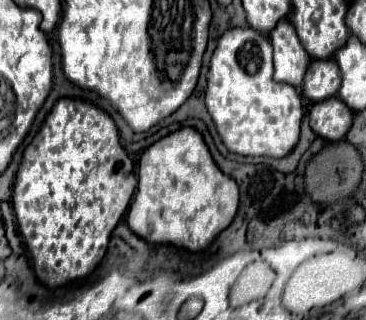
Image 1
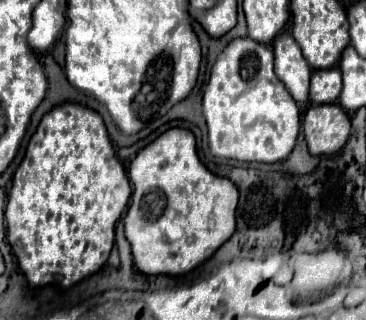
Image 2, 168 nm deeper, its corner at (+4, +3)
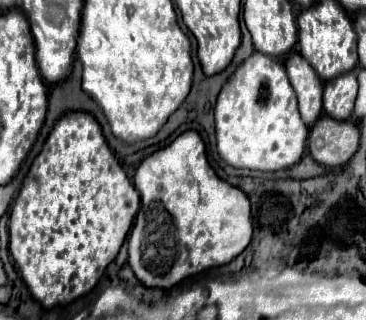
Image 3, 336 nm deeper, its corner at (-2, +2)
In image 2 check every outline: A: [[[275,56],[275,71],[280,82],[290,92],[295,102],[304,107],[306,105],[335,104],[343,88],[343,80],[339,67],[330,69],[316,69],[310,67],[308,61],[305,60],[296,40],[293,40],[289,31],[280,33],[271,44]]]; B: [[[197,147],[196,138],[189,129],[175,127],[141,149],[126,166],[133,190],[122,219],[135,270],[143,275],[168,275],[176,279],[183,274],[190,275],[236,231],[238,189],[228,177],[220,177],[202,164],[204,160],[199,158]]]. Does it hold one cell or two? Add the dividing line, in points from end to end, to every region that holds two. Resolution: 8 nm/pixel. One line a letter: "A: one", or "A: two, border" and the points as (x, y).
A: two, border (312, 70), (308, 84), (308, 100), (310, 103)
B: one

